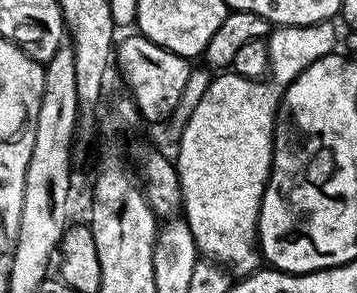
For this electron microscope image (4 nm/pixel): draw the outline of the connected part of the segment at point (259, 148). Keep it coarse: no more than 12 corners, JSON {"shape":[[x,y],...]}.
{"shape":[[333,21],[267,38],[267,79],[210,80],[179,130],[183,219],[234,274],[257,220],[281,95],[336,50]]}

